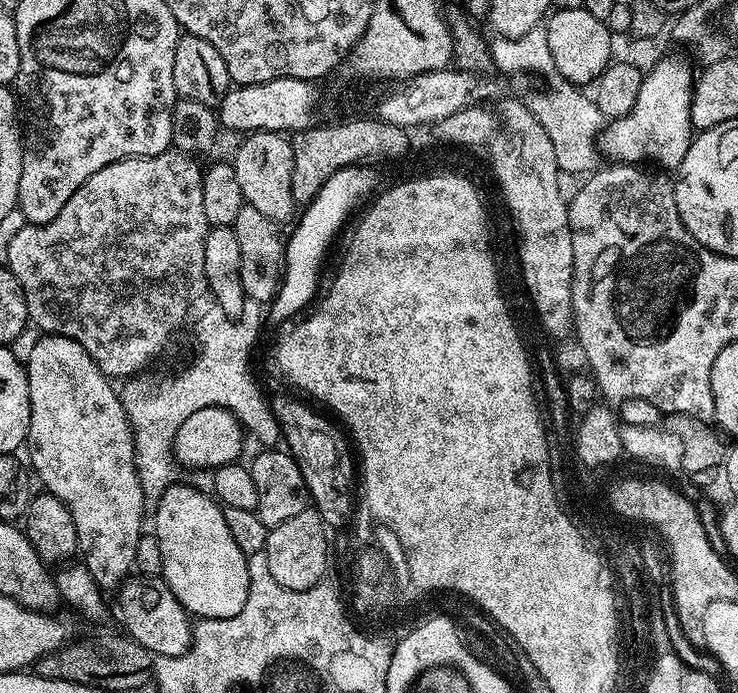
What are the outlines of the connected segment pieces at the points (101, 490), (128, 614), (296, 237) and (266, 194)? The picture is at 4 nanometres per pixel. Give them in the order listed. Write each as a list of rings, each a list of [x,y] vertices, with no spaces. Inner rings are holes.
[[[44,334],[39,338],[41,340],[34,341],[32,349],[29,350],[28,360],[26,356],[28,385],[30,386],[30,430],[28,431],[27,438],[27,443],[29,445],[32,444],[32,449],[28,452],[29,458],[32,459],[30,468],[34,473],[35,479],[37,476],[37,478],[44,483],[43,487],[51,492],[52,495],[58,497],[70,510],[70,514],[74,518],[76,532],[80,536],[78,548],[82,556],[84,552],[84,557],[82,557],[84,567],[91,570],[92,577],[94,577],[101,586],[108,586],[108,584],[116,586],[131,573],[128,571],[133,571],[136,562],[136,547],[142,535],[140,523],[144,520],[144,507],[146,507],[143,490],[137,476],[136,444],[132,435],[130,412],[127,407],[124,409],[124,404],[120,401],[119,394],[112,389],[113,381],[104,375],[104,372],[94,362],[94,358],[90,358],[90,354],[86,354],[86,350],[82,350],[82,346],[78,346],[78,342],[74,342],[65,336],[54,336],[51,334]]]
[[[128,578],[119,585],[116,604],[120,607],[120,620],[131,639],[157,657],[181,656],[192,644],[190,614],[178,602],[178,598],[160,578]]]
[[[363,164],[344,167],[336,171],[323,182],[322,189],[303,209],[302,218],[300,216],[297,219],[299,222],[296,228],[291,236],[289,234],[285,243],[284,278],[267,309],[267,323],[268,320],[272,324],[288,321],[313,298],[318,288],[322,260],[336,232],[341,228],[351,210],[356,209],[365,199],[366,202],[381,187],[380,176],[372,168],[375,167]]]
[[[255,132],[247,135],[237,150],[232,163],[245,203],[261,211],[266,218],[277,224],[295,217],[296,203],[293,198],[291,176],[293,168],[293,148],[291,141],[281,133]]]

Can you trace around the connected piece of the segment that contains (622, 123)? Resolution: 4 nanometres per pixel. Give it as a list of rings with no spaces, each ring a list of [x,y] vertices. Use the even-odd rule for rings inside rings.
[[[627,112],[624,116],[609,119],[603,125],[598,136],[598,148],[601,153],[609,156],[609,161],[621,164],[643,165],[643,160],[653,160],[664,168],[679,169],[682,158],[686,158],[686,150],[692,144],[694,129],[690,116],[632,116]]]

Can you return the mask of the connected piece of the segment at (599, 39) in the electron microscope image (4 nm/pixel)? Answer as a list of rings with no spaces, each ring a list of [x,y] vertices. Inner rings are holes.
[[[583,6],[558,8],[546,20],[546,42],[550,42],[550,58],[554,58],[554,66],[562,78],[577,86],[587,86],[591,80],[598,78],[598,74],[602,74],[602,70],[606,70],[608,64],[613,63],[614,37],[608,31],[607,23],[594,18],[594,14],[590,14]]]

